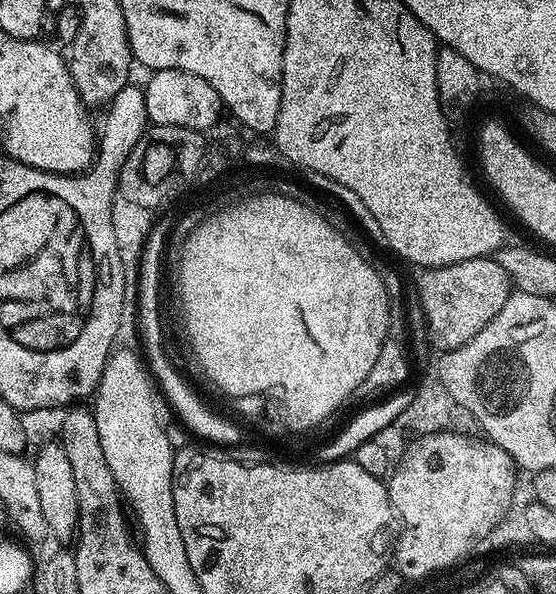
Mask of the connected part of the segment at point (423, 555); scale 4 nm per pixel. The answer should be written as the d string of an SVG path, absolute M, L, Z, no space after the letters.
M439 432L412 440L407 449L404 450L403 457L394 465L393 471L389 476L389 483L387 484L387 494L391 497L394 515L397 517L398 523L399 520L403 523L403 529L399 532L399 551L396 554L394 551L393 564L403 564L403 572L418 574L422 571L428 571L429 566L438 566L438 564L452 560L453 557L458 555L460 548L466 547L470 541L476 541L479 536L485 534L487 528L495 526L495 523L499 521L499 511L502 511L502 509L511 510L513 508L511 499L515 496L515 472L517 473L517 466L513 462L513 458L509 454L505 454L505 450L501 450L501 446L497 446L492 440L480 438L478 435Z

